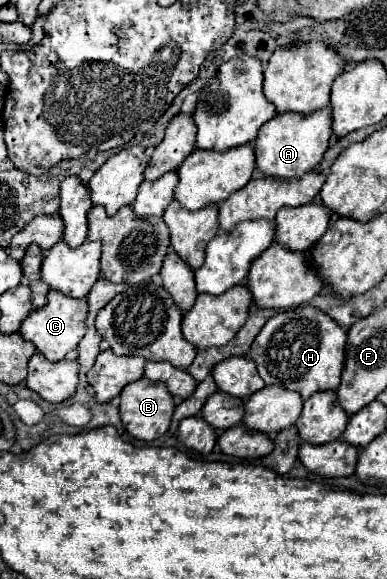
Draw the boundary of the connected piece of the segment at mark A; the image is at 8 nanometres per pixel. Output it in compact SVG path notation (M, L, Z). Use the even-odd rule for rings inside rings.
M330 106L320 108L320 112L312 114L276 114L268 124L264 124L256 136L254 152L256 152L256 168L258 174L278 176L278 178L294 178L312 170L324 156L332 138L332 116Z

